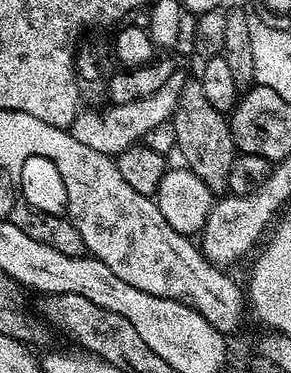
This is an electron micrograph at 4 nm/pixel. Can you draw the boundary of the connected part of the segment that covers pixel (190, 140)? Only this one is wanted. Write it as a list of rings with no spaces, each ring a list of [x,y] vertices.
[[[190,80],[185,83],[170,121],[177,132],[175,149],[184,157],[183,165],[192,170],[194,176],[198,176],[198,180],[205,182],[213,192],[227,191],[232,163],[238,157],[238,151],[232,139],[232,127],[229,119],[210,104],[199,80],[193,80],[193,82]]]

